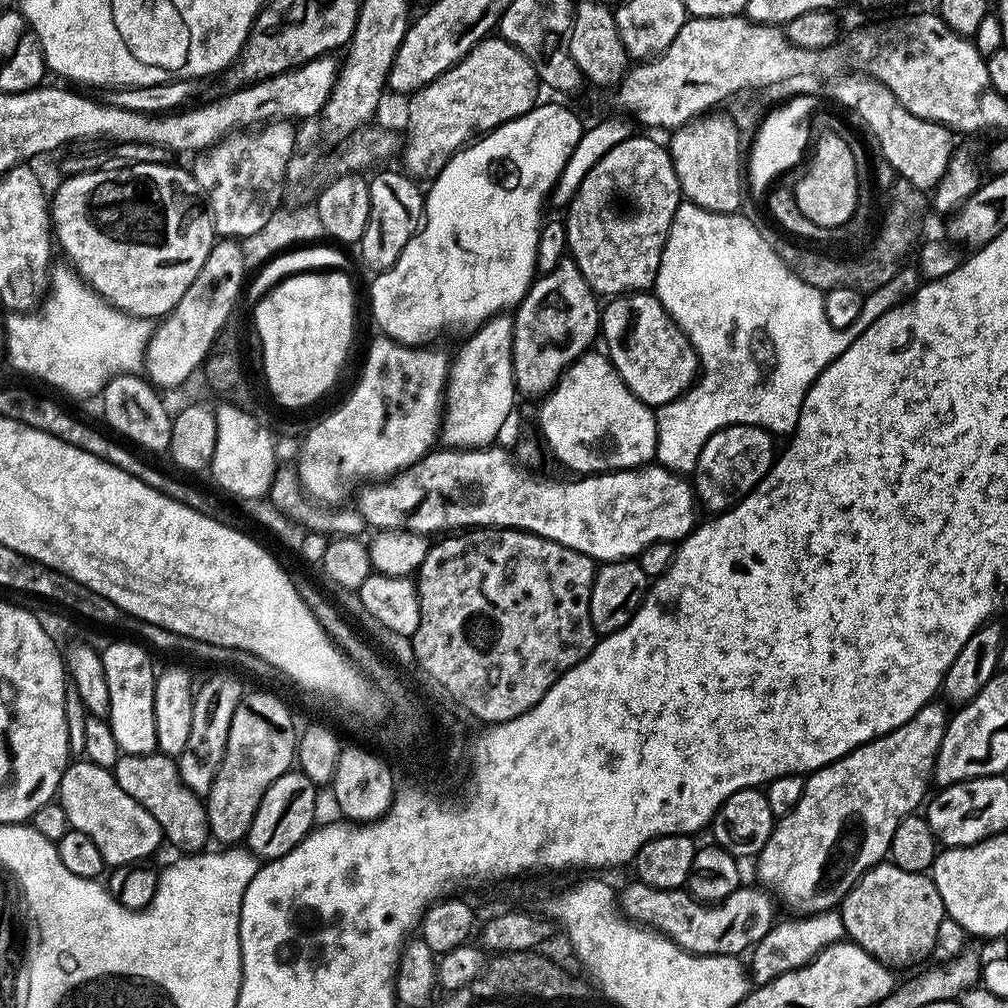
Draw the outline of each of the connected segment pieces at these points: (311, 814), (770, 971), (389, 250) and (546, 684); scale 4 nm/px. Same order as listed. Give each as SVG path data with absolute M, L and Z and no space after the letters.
M290 770L278 777L266 790L253 821L250 822L246 837L248 851L267 862L277 860L282 854L294 850L294 846L298 846L298 842L302 842L302 838L317 823L316 792L318 785L310 782L310 778L306 778L302 771Z
M829 910L826 912L813 912L811 914L800 914L797 915L795 918L788 919L792 920L784 920L781 922L781 924L780 921L773 923L772 929L768 931L768 933L764 935L758 943L756 943L755 948L751 949L750 957L752 956L752 968L750 964L750 980L753 985L759 986L762 984L769 984L770 982L774 982L774 978L776 976L781 976L782 974L786 974L787 972L793 972L794 970L798 970L802 966L806 966L812 961L812 959L814 959L814 957L816 957L817 954L819 954L819 952L821 952L822 950L826 950L830 947L831 944L841 943L841 941L843 941L846 936L846 933L844 931L844 923L842 922L842 918L840 917L839 911L836 910Z
M380 172L368 180L370 190L370 214L366 222L366 230L358 245L360 256L375 270L383 270L398 262L398 254L410 242L416 229L424 219L425 193L413 177L400 172Z
M477 527L459 534L448 534L437 540L440 541L429 547L415 577L416 589L420 595L420 621L418 630L411 636L415 663L419 666L421 664L433 681L450 690L450 694L465 707L472 718L484 720L485 725L501 724L510 718L518 718L518 714L530 710L544 697L546 690L554 686L554 682L567 668L573 668L588 657L594 643L590 622L590 594L596 577L597 561L578 550L570 550L558 542L516 528Z

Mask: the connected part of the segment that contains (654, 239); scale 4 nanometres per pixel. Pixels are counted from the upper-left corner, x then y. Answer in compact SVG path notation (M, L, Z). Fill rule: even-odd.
M633 134L600 159L566 209L567 251L593 292L611 298L655 285L664 243L681 203L680 183L663 143Z

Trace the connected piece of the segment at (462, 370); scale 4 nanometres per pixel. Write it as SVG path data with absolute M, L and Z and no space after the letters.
M508 314L492 316L467 337L468 341L451 357L448 386L444 390L444 419L440 425L443 443L449 449L489 447L518 401L512 369L512 321L513 317Z

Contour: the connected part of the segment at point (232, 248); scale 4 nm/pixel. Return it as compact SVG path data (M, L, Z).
M217 239L210 254L206 254L206 262L202 262L202 270L198 270L198 278L190 282L190 290L186 290L186 294L182 294L172 311L153 327L152 337L144 351L143 371L157 389L176 388L179 384L186 383L195 372L197 375L208 358L212 343L225 331L224 323L231 318L232 307L235 306L236 299L240 296L240 287L244 284L244 252L240 248L243 247L239 240Z

